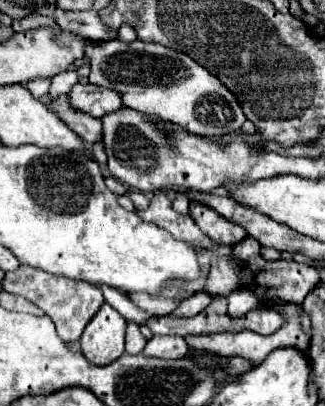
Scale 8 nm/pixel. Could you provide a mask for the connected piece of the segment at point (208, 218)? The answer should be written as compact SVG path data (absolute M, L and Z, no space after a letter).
M192 201L190 203L190 215L194 217L200 231L210 235L210 239L214 239L214 243L232 247L246 237L246 231L240 225L226 221L224 217L220 217L216 211L212 211L210 207L206 207L202 203Z

